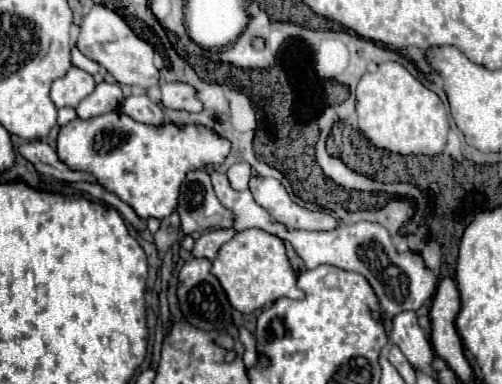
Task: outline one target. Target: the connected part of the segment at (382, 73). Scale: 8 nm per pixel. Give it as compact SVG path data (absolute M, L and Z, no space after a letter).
M384 62L376 72L366 72L356 88L358 130L384 150L398 154L436 156L448 138L448 114L436 92L428 90L402 64Z

